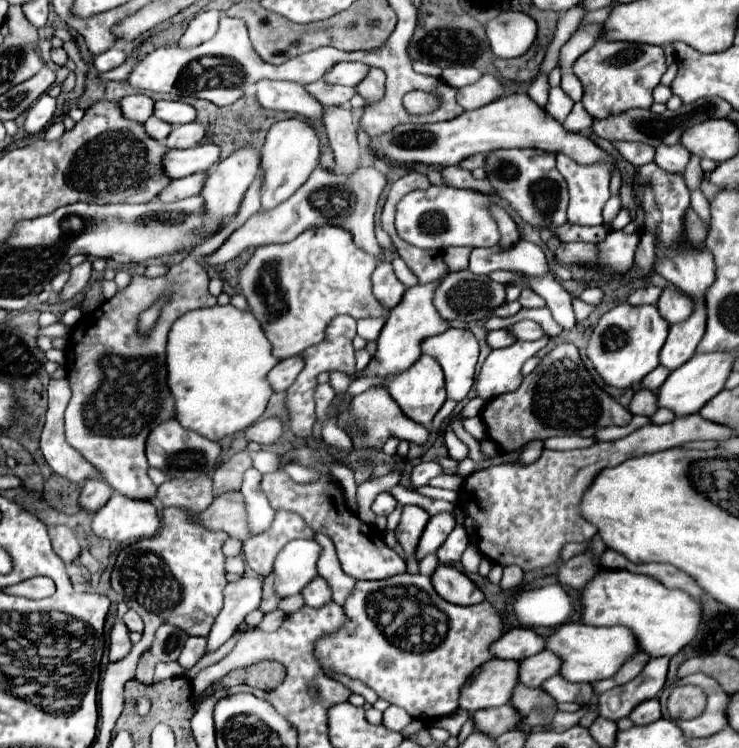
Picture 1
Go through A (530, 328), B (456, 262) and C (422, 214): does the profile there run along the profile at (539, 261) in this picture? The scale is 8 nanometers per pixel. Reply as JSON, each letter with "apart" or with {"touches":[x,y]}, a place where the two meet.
{"A":"apart","B":{"touches":[468,257]},"C":{"touches":[485,246]}}

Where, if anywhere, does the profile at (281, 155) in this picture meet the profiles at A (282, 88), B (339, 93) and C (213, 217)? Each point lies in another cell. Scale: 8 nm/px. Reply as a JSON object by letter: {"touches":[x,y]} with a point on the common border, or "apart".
{"A":{"touches":[302,118]},"B":"apart","C":{"touches":[259,161]}}

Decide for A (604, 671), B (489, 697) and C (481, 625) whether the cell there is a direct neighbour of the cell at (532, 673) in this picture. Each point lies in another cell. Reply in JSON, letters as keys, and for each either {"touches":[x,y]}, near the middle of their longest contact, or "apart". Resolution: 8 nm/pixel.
{"A":{"touches":[556,654]},"B":{"touches":[518,671]},"C":"apart"}

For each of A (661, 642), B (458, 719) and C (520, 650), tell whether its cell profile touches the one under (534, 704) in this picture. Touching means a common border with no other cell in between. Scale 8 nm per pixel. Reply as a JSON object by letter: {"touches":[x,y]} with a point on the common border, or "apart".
{"A":"apart","B":"apart","C":"apart"}

